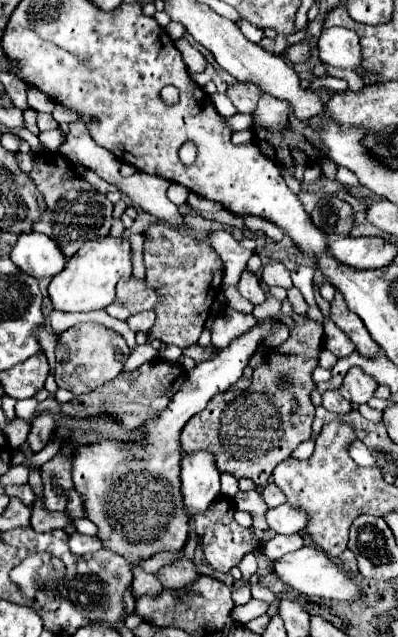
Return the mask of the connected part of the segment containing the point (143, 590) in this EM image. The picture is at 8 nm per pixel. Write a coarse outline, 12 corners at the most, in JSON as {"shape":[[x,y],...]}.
{"shape":[[134,566],[132,588],[140,596],[158,596],[162,584],[154,574]]}

